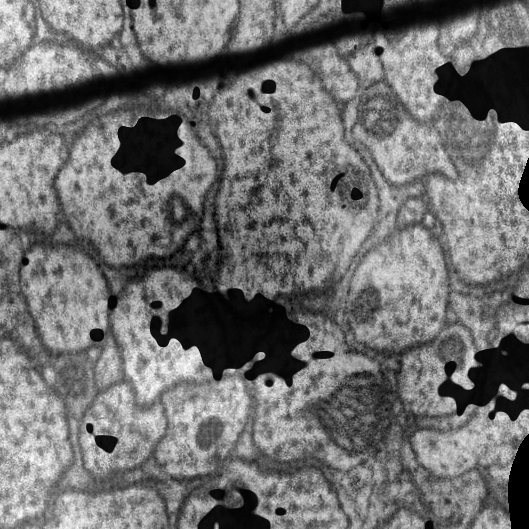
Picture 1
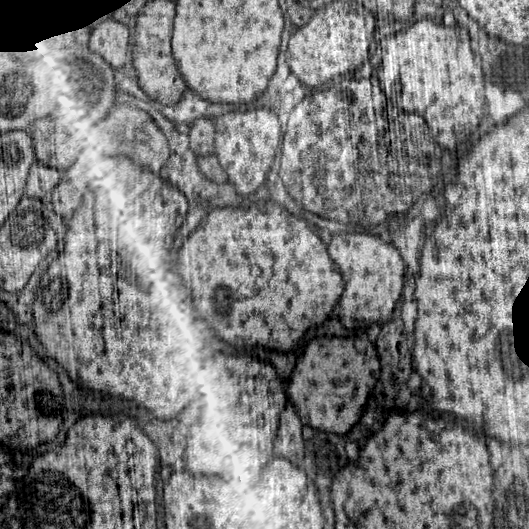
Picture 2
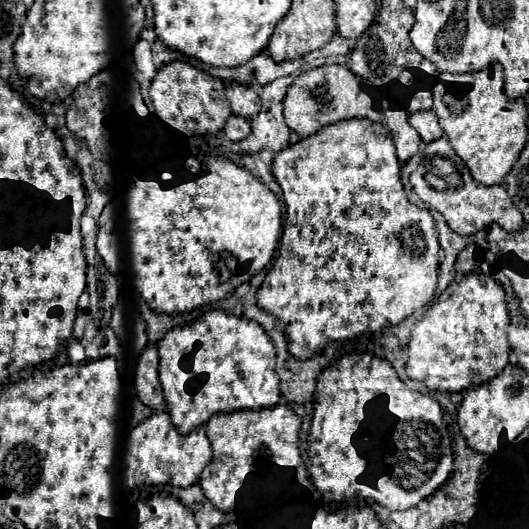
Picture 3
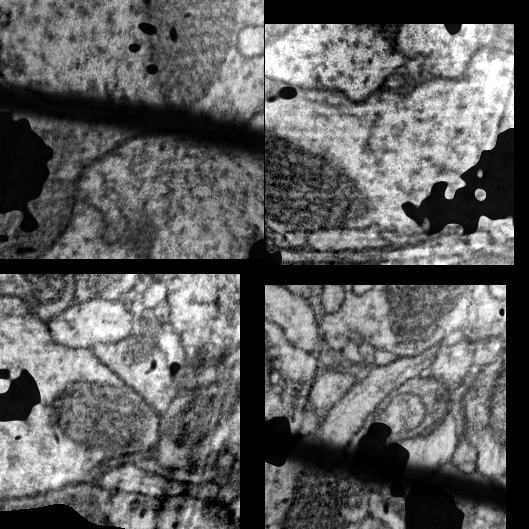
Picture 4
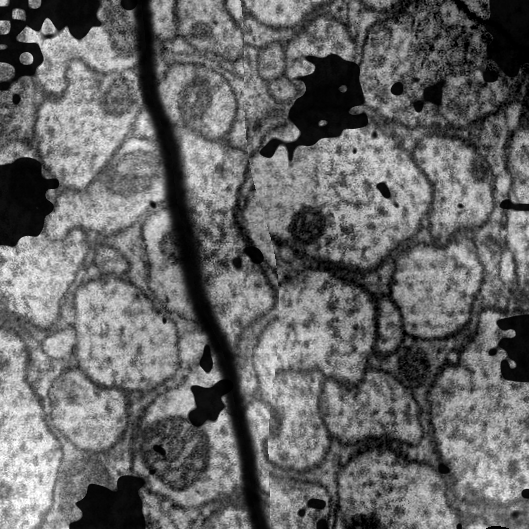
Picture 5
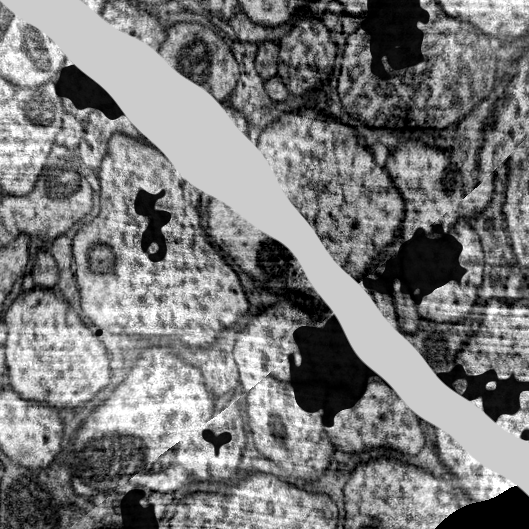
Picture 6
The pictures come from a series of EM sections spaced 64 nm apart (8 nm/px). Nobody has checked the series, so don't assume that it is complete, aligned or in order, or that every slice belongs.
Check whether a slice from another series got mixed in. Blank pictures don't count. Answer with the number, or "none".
4

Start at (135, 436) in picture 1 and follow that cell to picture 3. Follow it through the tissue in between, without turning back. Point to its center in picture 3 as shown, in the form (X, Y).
(153, 454)

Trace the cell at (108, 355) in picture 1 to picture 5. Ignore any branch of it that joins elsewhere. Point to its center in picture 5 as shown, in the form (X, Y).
(390, 331)

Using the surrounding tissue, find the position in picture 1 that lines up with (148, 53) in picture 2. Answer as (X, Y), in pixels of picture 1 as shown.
(262, 12)

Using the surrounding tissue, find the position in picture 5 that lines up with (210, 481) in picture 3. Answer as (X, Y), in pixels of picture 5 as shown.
(322, 443)

